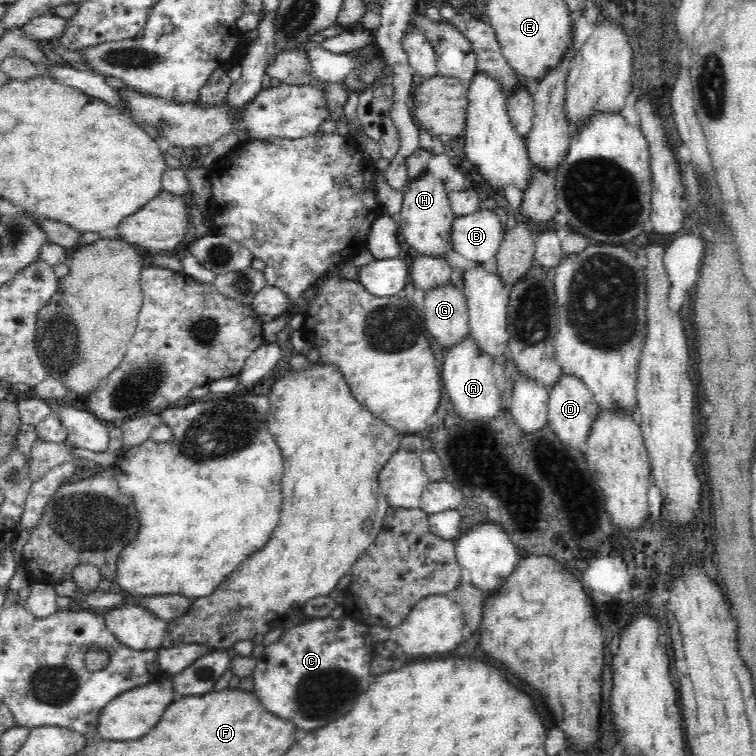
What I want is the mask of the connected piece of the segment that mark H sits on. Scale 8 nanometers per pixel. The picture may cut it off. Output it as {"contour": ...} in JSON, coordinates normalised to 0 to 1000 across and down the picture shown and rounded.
{"contour":[[[563,222],[550,235],[541,235],[534,247],[536,251],[530,253],[532,272],[526,280],[528,303],[533,315],[554,337],[575,341],[585,339],[590,343],[590,333],[595,333],[595,308],[602,283],[597,276],[587,242]]]}

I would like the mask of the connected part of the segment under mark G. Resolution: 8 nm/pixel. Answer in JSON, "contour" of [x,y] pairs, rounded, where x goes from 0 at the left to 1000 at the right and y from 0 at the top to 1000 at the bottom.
{"contour":[[[585,376],[575,381],[569,381],[561,386],[560,393],[561,407],[557,414],[558,423],[563,439],[569,444],[577,447],[578,455],[587,463],[598,460],[601,455],[606,455],[611,447],[620,442],[620,418],[616,393],[612,390],[611,384],[604,382],[601,377]]]}

